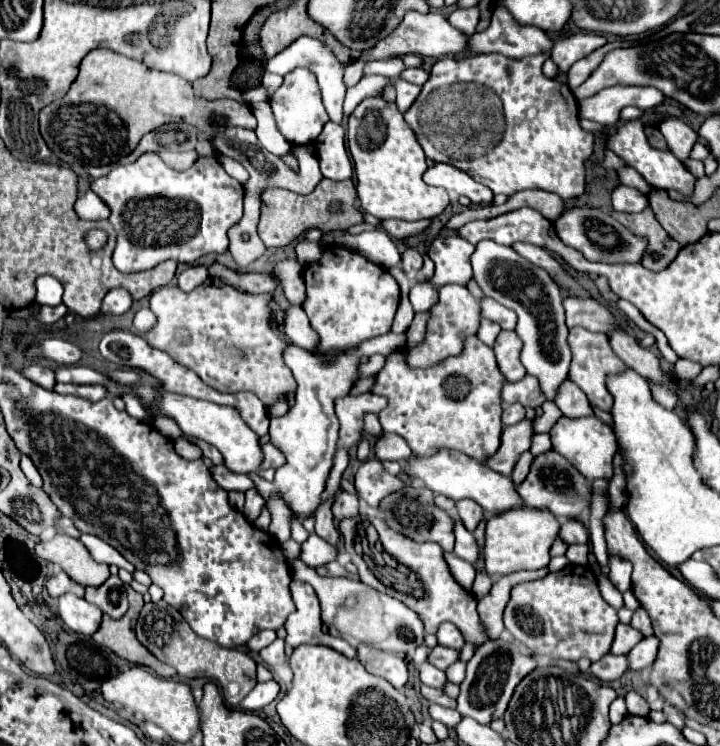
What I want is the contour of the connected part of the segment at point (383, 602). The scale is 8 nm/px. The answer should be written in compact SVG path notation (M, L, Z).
M300 558L290 560L292 578L296 578L296 580L300 578L300 580L312 584L312 588L316 590L316 594L320 598L324 624L328 624L332 634L342 636L354 648L358 644L372 644L382 650L408 654L424 642L424 624L422 624L420 616L414 610L410 610L408 606L404 606L402 602L388 598L386 594L376 592L374 588L368 588L366 584L356 582L356 580L316 576L316 570L312 570L310 566L308 568L304 568L304 566L306 564Z

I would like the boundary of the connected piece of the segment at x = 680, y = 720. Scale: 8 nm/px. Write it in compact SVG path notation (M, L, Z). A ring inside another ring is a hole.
M666 705L663 708L663 712L667 717L667 721L674 724L678 729L682 730L685 726L684 718L682 714L670 705Z

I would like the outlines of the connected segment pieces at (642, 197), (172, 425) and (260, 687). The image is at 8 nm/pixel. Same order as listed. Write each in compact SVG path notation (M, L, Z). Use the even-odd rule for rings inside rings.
M618 186L612 192L612 206L618 212L642 212L648 208L648 196L630 186Z
M154 416L154 428L158 430L158 432L162 432L162 436L168 436L170 440L176 440L176 438L180 438L182 436L182 430L178 428L178 424L170 418L170 416Z
M274 680L258 682L258 684L250 690L250 694L240 702L240 706L242 706L244 710L248 710L248 712L258 712L258 710L262 710L264 706L268 706L268 704L278 696L278 690L280 690L280 686L278 686L278 682L274 682Z

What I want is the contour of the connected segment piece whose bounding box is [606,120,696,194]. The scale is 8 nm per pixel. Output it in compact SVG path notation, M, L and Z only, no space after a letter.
M630 120L630 122L622 122L612 134L608 134L608 142L606 142L628 166L636 168L644 180L648 180L648 184L652 188L662 188L662 190L678 190L682 194L692 192L692 184L694 184L694 176L684 168L684 164L670 152L660 152L654 150L648 144L648 138L644 134L644 126L640 120Z

